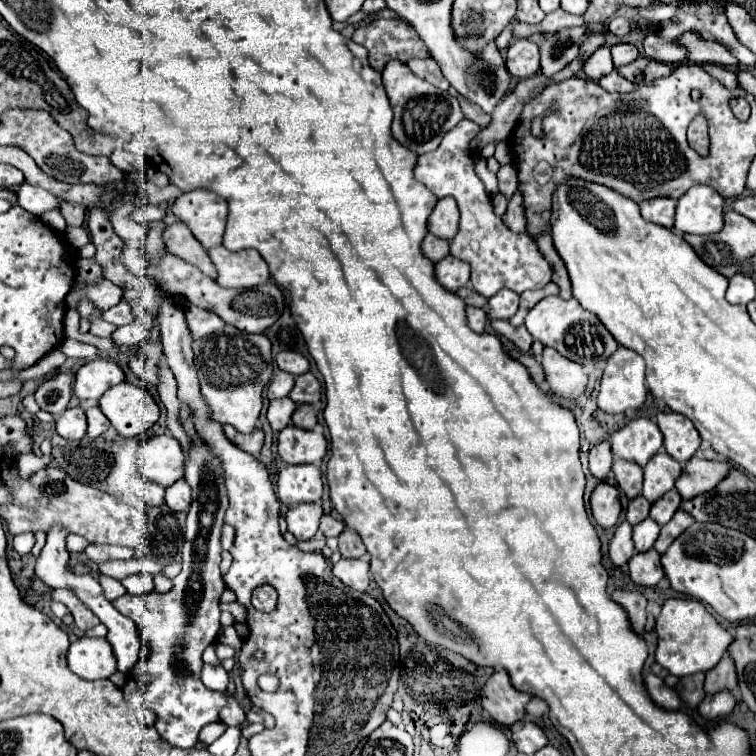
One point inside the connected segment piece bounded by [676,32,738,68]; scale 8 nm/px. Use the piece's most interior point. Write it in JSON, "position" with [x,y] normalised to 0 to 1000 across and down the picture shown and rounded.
{"position":[927,67]}

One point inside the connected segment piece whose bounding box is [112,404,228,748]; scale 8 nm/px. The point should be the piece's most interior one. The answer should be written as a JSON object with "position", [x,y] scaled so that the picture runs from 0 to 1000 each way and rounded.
{"position":[234,828]}

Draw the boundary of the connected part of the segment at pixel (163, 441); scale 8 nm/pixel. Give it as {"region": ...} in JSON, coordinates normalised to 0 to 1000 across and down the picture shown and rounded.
{"region":[[[220,574],[196,579],[183,598],[183,614],[190,632],[212,640],[214,646],[228,643],[243,632],[243,601],[233,579]]]}

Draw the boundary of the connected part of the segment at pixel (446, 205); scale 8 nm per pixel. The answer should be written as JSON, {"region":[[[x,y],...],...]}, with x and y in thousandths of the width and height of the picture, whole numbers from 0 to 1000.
{"region":[[[585,262],[566,288],[566,307],[571,307],[577,315],[595,320],[606,307],[606,288],[608,283],[603,267],[598,262]]]}

